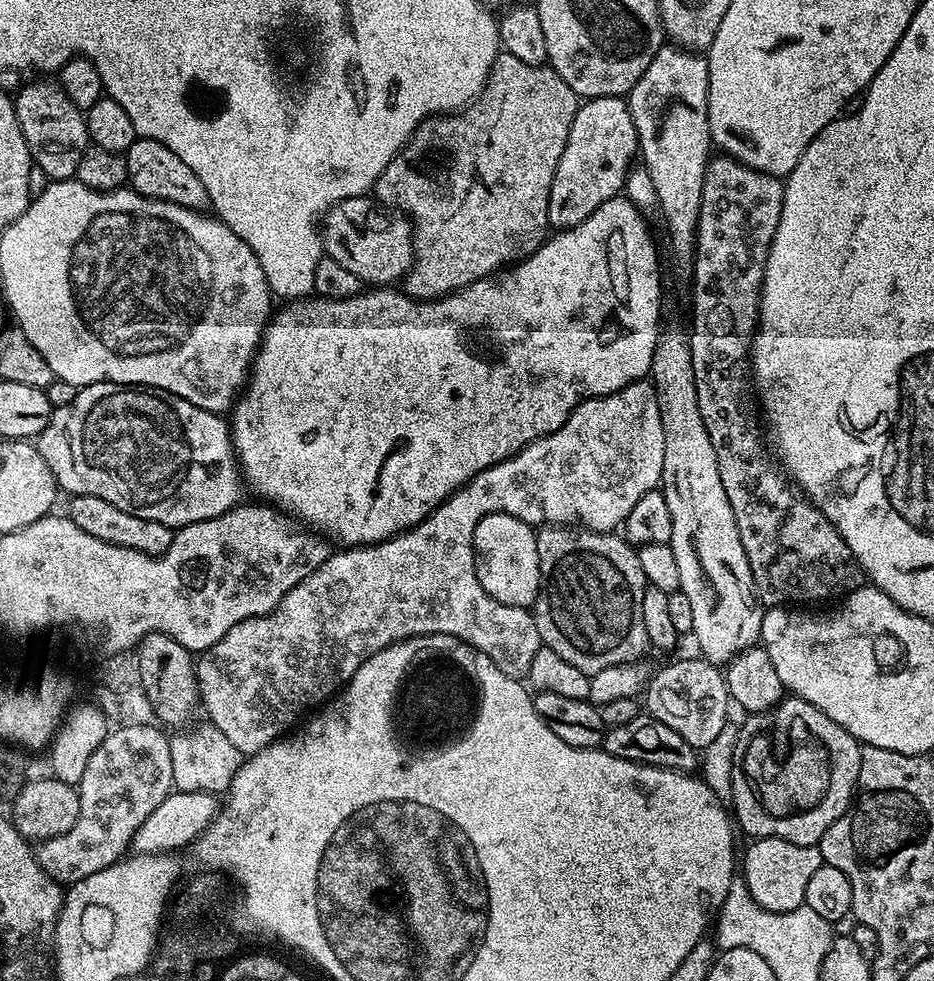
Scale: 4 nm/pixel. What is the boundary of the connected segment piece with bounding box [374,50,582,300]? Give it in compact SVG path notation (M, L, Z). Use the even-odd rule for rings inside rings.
M502 50L496 55L494 66L490 70L487 82L484 83L484 89L476 95L475 100L473 100L467 108L451 114L437 114L430 116L416 127L416 133L412 135L412 139L400 149L400 153L392 159L390 166L386 166L386 170L382 170L382 174L376 179L376 187L374 189L375 199L379 201L381 205L387 206L389 209L407 216L408 219L412 221L412 267L408 269L408 275L405 276L402 281L403 291L407 293L407 295L411 296L413 300L438 300L440 297L448 296L451 292L456 292L460 288L465 288L474 282L491 277L499 271L507 269L509 266L519 261L525 260L527 256L534 254L540 249L540 245L544 243L550 232L548 207L550 206L550 186L554 182L554 170L558 170L558 158L562 158L562 150L566 150L566 142L570 138L570 126L574 122L574 114L580 109L581 103L581 97L576 96L574 90L570 90L570 86L566 86L566 82L562 82L562 78L558 78L558 74L553 68L542 64L539 64L538 66L526 66L526 62L521 62L518 58L514 58L514 54Z

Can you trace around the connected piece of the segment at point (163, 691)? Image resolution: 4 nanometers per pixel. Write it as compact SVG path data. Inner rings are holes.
M151 632L150 636L152 644L147 644L145 640L141 640L137 645L137 675L148 686L150 696L155 699L156 708L165 712L163 715L165 725L187 725L189 723L187 720L192 716L192 704L196 706L201 703L199 682L196 677L197 661L194 659L193 653L182 647L180 643L174 642L168 635L161 632Z

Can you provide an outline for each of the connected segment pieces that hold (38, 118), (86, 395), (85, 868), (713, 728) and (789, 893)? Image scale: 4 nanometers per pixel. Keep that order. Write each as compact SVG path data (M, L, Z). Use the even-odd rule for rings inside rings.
M40 78L44 80L32 80L20 93L15 93L14 103L16 105L16 117L18 118L18 126L22 130L22 138L26 138L26 146L32 155L32 163L37 169L40 168L49 177L49 181L71 180L75 177L78 170L78 162L82 162L82 154L90 147L88 139L88 121L85 113L78 106L74 106L74 102L70 102L70 98L66 98L66 94L59 86L59 83L50 81L48 78Z
M98 382L97 384L87 384L85 388L77 391L74 402L70 402L61 408L52 409L52 417L48 420L48 425L42 429L40 435L35 437L34 443L37 450L42 454L46 466L56 479L57 489L68 491L69 497L93 496L102 498L102 502L110 502L118 506L118 510L126 510L126 514L134 514L138 518L150 518L162 522L166 527L179 530L190 526L194 522L202 522L206 518L218 518L219 515L226 514L236 505L241 503L240 484L242 488L242 473L236 458L236 449L232 447L232 434L230 424L223 415L202 410L186 398L178 398L169 392L163 392L157 388L146 388L134 384L115 384L114 382Z
M154 725L131 726L125 729L113 728L109 731L108 736L102 744L94 750L94 754L92 754L88 765L86 765L82 780L76 785L81 804L78 822L74 822L74 826L66 834L55 836L49 840L39 841L34 848L36 861L40 863L42 870L46 870L46 874L50 874L50 878L57 880L61 886L71 886L78 882L82 882L82 878L90 878L90 874L98 874L98 870L106 870L106 866L110 866L121 859L121 857L129 851L131 842L135 837L135 832L146 822L150 814L153 814L154 810L162 805L163 800L173 793L174 785L172 779L174 778L174 770L170 766L170 736L169 733L166 734L164 731L165 729L163 727L156 727Z
M703 658L695 659L676 660L657 672L655 669L646 685L646 712L662 722L662 726L670 726L670 730L682 734L692 748L702 750L710 746L710 742L714 742L714 737L722 731L722 726L729 723L730 697L725 673Z
M773 836L759 837L749 844L752 845L742 852L742 879L754 902L771 912L789 912L805 907L806 885L822 863L819 847L786 842Z

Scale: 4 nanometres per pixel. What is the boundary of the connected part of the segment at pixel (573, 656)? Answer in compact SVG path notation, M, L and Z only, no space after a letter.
M576 526L541 527L536 532L536 541L540 559L540 593L534 605L534 615L541 645L566 658L570 666L578 666L578 670L589 674L606 670L606 666L635 665L643 657L640 655L650 648L646 622L642 622L642 594L646 579L637 549L623 535L589 532Z

